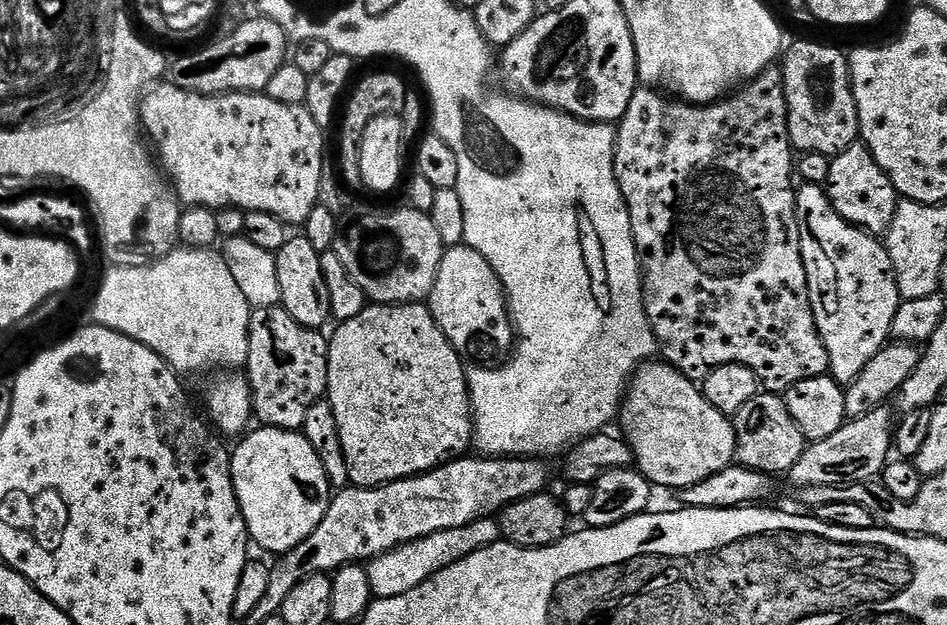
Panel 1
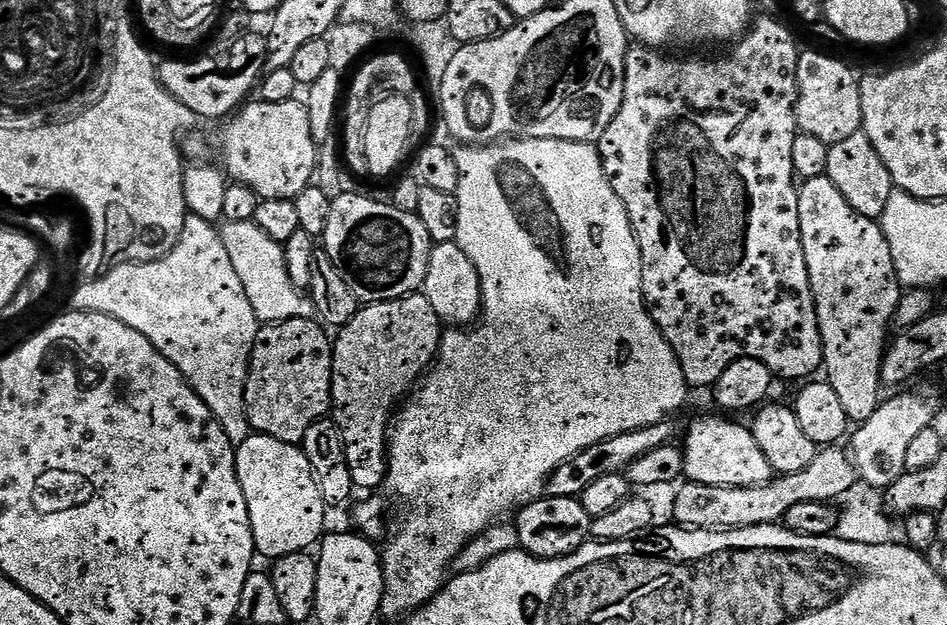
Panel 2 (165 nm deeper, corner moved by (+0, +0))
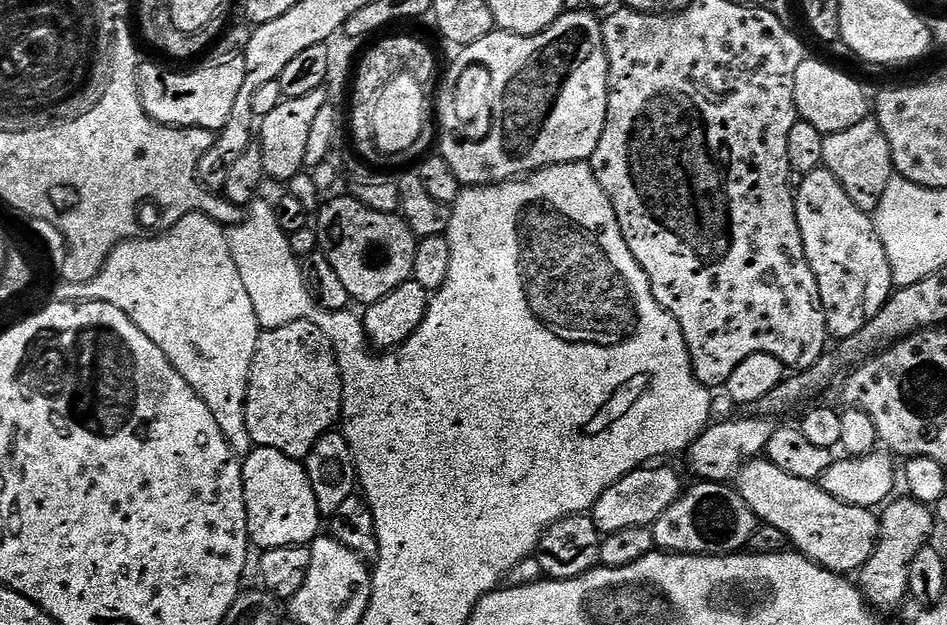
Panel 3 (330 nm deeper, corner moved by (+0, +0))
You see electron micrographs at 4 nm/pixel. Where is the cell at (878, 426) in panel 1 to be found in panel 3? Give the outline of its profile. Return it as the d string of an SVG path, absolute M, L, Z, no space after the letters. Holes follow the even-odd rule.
M731 483L693 485L693 488L685 487L674 506L650 525L656 548L683 556L731 556L747 549L758 521L754 510L746 506L746 498Z

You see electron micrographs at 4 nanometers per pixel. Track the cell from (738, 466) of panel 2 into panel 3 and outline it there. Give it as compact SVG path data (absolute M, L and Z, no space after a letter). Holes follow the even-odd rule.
M767 458L744 465L736 473L734 487L746 498L746 506L754 510L757 521L782 530L785 541L807 560L831 572L856 574L872 557L880 533L880 522L873 509L842 502L826 494L817 481L794 478L794 474L778 470Z

